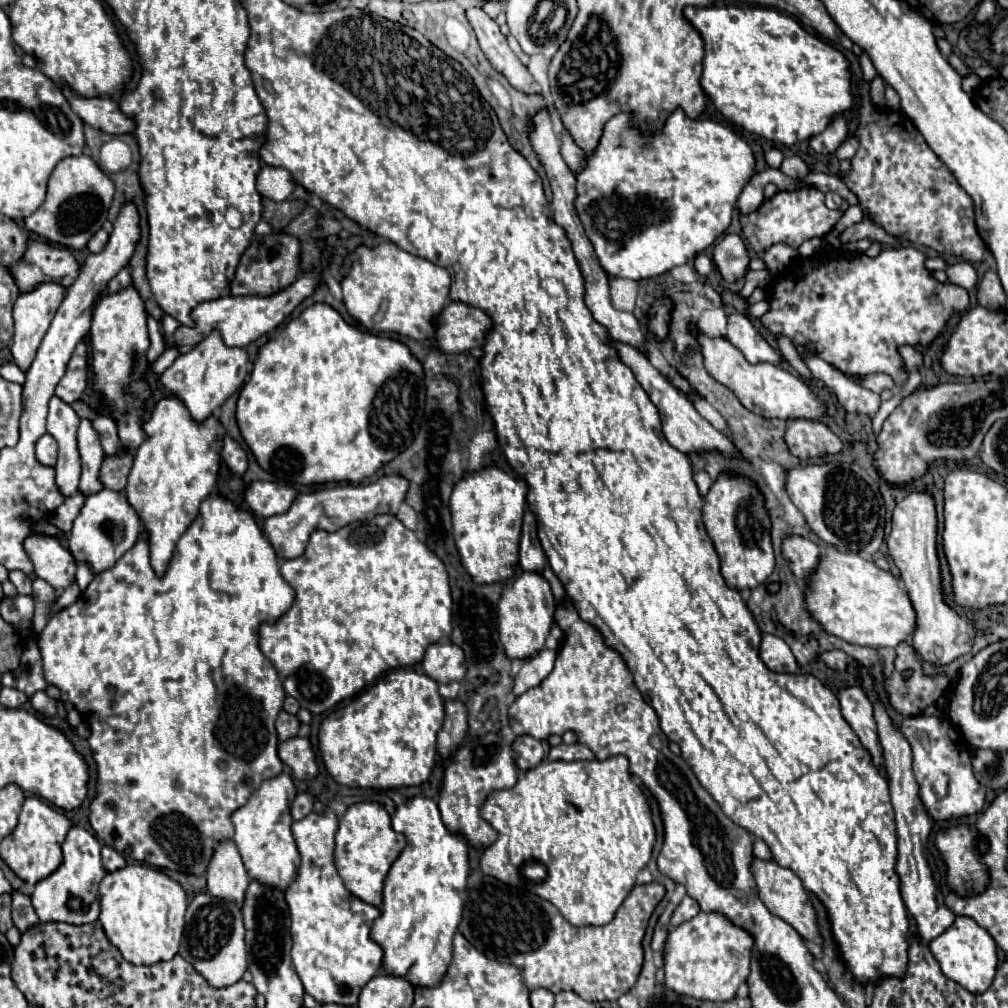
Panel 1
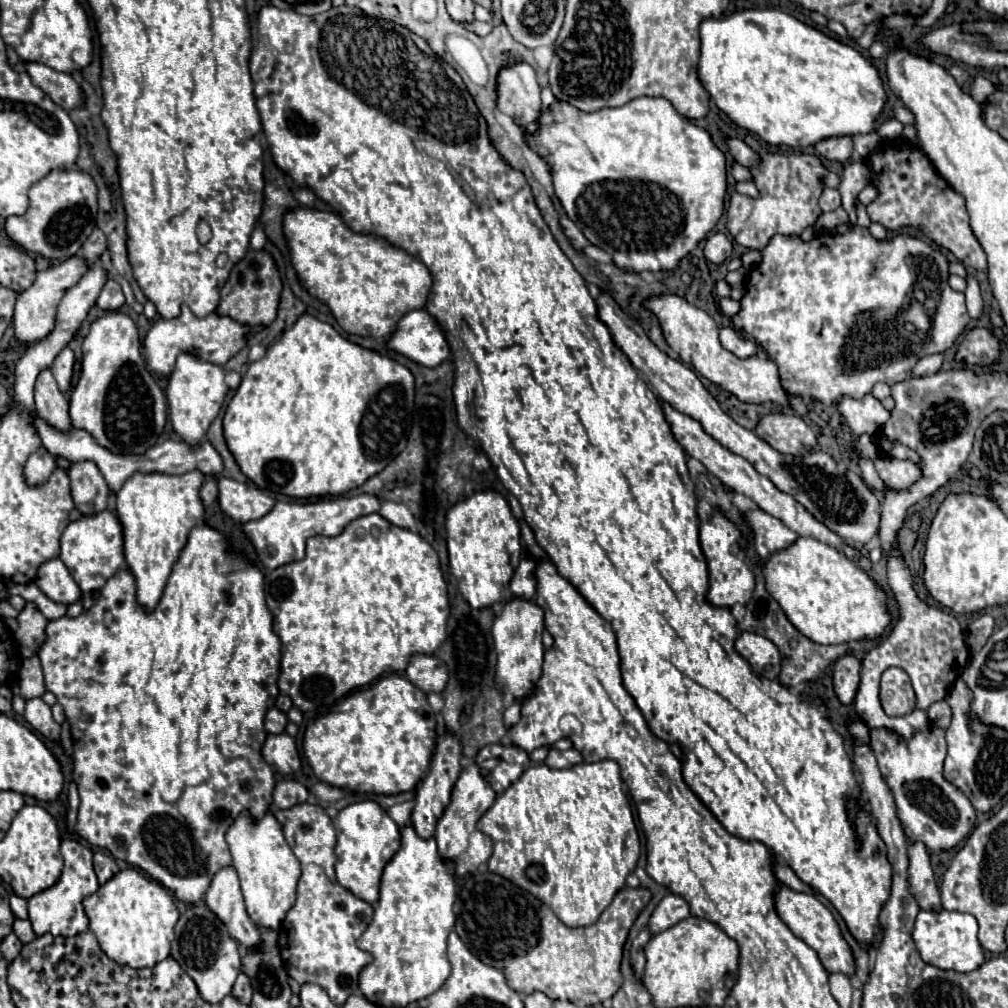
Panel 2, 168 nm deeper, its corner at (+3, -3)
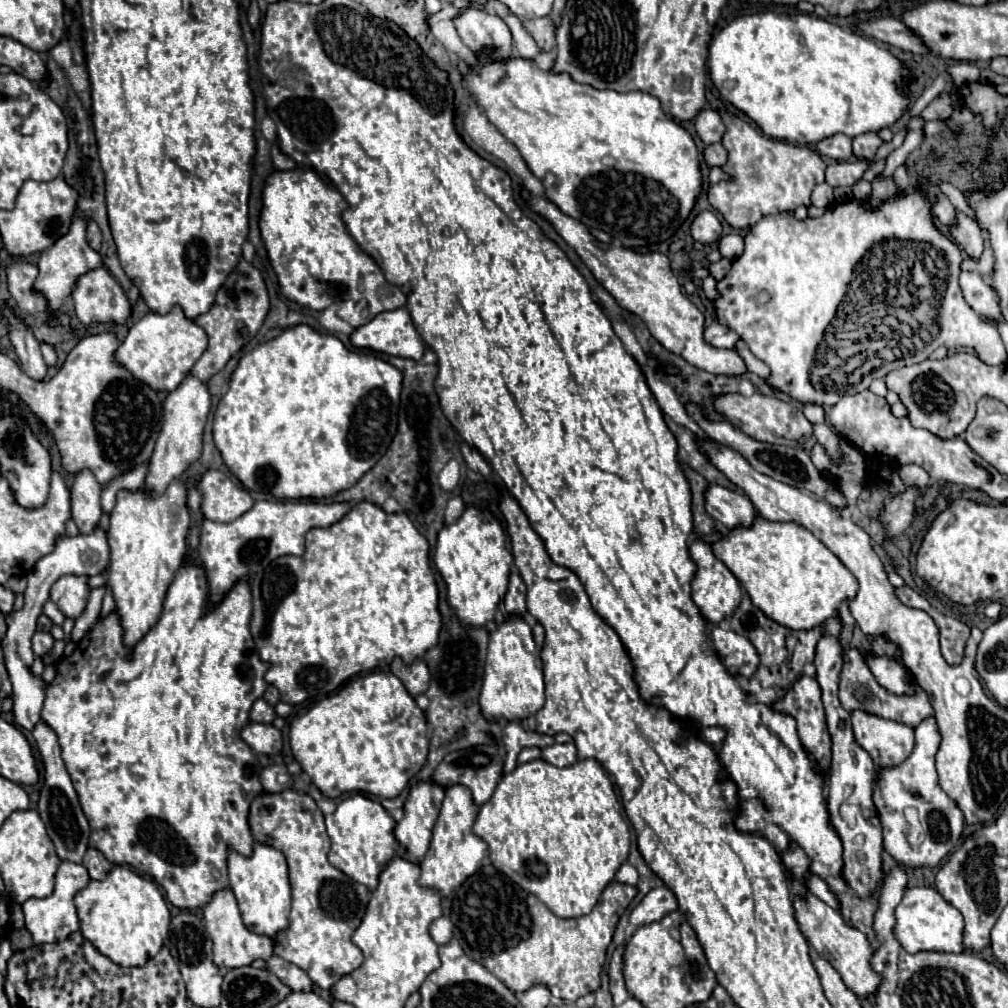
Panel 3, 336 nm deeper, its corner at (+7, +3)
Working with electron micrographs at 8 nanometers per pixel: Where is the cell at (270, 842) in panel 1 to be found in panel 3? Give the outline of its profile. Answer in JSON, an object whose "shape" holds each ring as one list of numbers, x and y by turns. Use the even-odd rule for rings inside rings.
{"shape":[[260,843,254,845,252,857,242,857,236,851,230,851,228,879,242,913,242,921,250,931,274,939,288,927,290,883,286,875,286,859,280,851,274,851,274,847,262,847]]}

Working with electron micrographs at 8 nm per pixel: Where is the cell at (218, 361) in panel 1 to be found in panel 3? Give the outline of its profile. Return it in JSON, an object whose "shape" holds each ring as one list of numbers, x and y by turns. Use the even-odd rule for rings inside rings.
{"shape":[[186,375,186,379,168,393,164,401,164,421,162,421,162,431,156,439,154,453,148,461,148,473,144,479,144,489,152,497,160,497,166,487,178,479,202,453,202,431,210,413,210,393,206,385,200,379,194,379,194,375]]}

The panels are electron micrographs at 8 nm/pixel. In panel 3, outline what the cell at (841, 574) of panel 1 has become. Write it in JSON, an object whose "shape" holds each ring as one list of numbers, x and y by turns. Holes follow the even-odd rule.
{"shape":[[758,515,750,527,734,527,714,541,712,551,748,591,752,605,788,629,822,625,828,617,836,617,840,603,852,599,858,589,840,559,796,523,774,523]]}

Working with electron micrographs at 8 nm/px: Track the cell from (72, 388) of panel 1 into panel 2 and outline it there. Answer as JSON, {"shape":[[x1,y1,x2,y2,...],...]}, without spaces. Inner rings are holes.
{"shape":[[64,349,56,359,54,359,54,365,52,365,52,375,56,377,56,383,60,387,62,393,66,393,70,389,70,383,72,383,72,369,74,369,74,351,72,349]]}

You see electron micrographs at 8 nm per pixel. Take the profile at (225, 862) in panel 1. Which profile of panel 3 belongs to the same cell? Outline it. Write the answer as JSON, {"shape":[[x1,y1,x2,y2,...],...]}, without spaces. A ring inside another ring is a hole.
{"shape":[[230,889,218,891,212,897,212,901,204,907,204,927,206,927,208,937,214,943,214,947,212,947,212,951,214,951,214,965,220,967,220,969,244,967,244,965,250,965,256,959,264,959,266,961,266,955,274,953,272,951,272,941,268,937,254,935,252,931,248,931,244,927,240,911,238,911,238,905,236,905,236,899,234,899]]}

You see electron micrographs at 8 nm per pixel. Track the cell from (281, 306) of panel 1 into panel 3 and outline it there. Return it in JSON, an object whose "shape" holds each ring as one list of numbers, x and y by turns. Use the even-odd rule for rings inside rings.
{"shape":[[174,307,166,315,146,313,138,323,134,323,124,341,118,345,114,361,154,391,170,393,182,383,184,375,190,373,192,365,204,353,206,345,208,339,202,327,198,327,192,319,186,319,180,307]]}

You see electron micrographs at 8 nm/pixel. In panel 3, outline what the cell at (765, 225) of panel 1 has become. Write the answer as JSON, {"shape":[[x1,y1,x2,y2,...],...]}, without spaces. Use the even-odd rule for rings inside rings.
{"shape":[[718,111,726,125,722,145,728,151,728,161,722,171,730,177,708,187,710,205,724,215,734,229,748,229,762,217,794,211,798,205,810,205,810,193,816,183,824,181,824,161,807,146,798,146,784,140,772,139,758,133,748,121]]}

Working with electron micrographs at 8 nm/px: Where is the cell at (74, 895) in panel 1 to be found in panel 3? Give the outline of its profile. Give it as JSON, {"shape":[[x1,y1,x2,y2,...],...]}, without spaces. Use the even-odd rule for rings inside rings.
{"shape":[[62,863,56,875,56,885,54,885,54,893,46,899,28,899,22,905,24,917,26,917,26,929,32,933,34,945,42,945,42,943,58,943,62,939,66,939,70,933,78,931,80,923,76,917,76,907,74,907,74,897,76,893,80,893,86,885,88,885,90,877,84,865,76,865,76,863]]}

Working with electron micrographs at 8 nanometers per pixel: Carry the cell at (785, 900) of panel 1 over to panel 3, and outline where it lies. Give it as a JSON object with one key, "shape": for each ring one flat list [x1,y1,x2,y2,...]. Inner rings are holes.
{"shape":[[808,893,804,899,794,897,794,909,796,909,796,921,800,925,800,931,814,945,814,949,834,965,834,969,840,973,844,985,854,995,870,1001,870,997,876,993,882,977,872,967,874,949,868,943,868,937,860,929,848,925,838,911,834,911,830,905,826,905,812,893]]}

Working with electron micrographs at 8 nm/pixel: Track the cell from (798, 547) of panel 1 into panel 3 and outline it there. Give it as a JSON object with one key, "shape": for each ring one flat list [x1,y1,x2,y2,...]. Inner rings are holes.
{"shape":[[710,483,704,493,704,509,726,529,734,529,738,525,748,527,756,517,756,511,744,493,730,491,716,483]]}

